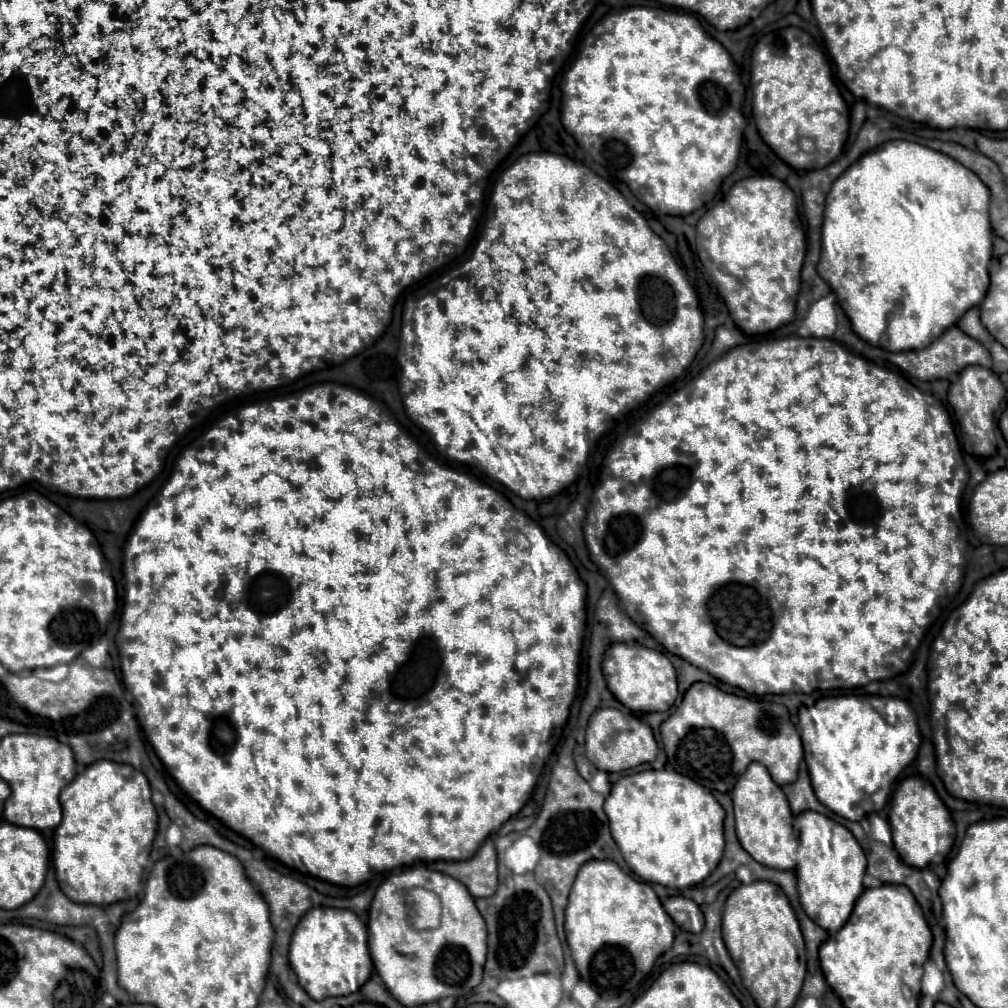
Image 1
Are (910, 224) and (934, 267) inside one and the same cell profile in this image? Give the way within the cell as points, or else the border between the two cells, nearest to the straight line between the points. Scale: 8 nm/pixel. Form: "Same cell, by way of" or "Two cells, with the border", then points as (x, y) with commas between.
Same cell, by way of (918, 243)

